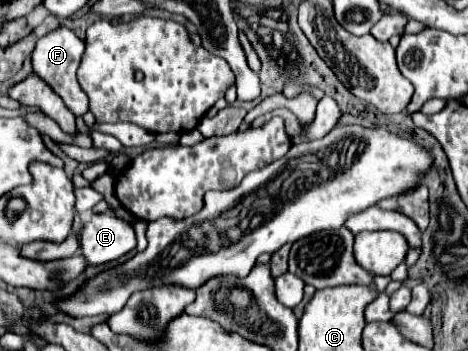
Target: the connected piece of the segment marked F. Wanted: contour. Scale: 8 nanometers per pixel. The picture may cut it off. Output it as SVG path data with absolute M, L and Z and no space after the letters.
M60 27L48 35L44 35L34 53L32 53L32 69L34 69L34 75L40 77L44 83L48 83L48 87L52 87L52 91L56 95L62 97L62 101L66 103L66 107L76 115L76 117L82 117L88 113L88 95L84 95L84 89L80 87L78 79L76 79L76 69L80 65L80 57L84 53L84 41L78 39L74 35L74 31L66 29L66 27Z

